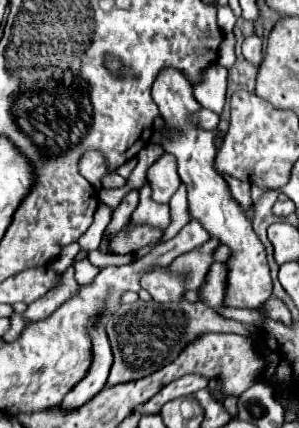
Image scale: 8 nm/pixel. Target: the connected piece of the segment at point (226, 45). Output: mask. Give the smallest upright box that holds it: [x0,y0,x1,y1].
[218,32,236,69]

